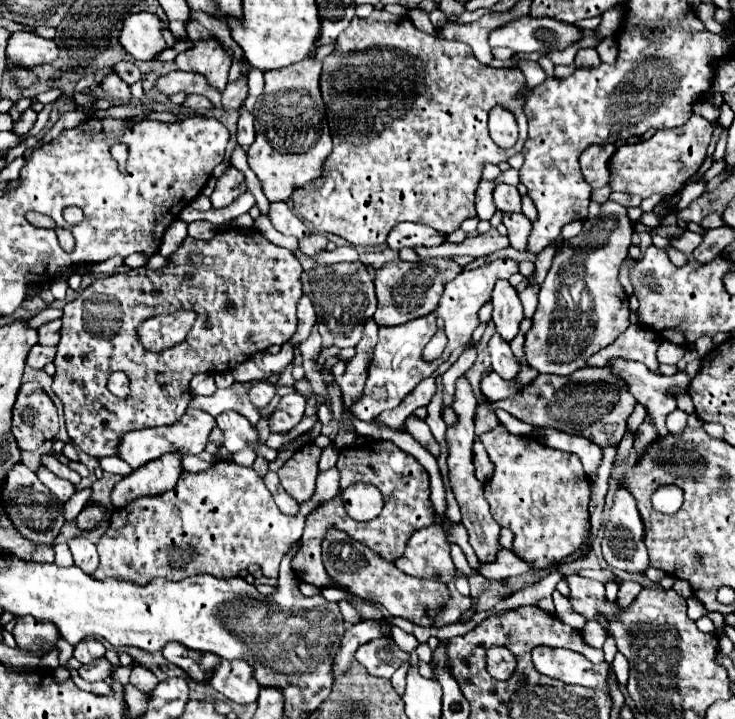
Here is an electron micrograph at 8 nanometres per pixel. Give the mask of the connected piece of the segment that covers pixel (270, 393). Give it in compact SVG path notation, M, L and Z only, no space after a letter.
M259 382L249 390L249 398L257 410L265 408L273 396L275 396L275 384L271 384L271 382Z

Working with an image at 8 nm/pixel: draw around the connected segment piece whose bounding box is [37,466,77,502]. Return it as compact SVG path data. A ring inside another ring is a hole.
M41 466L41 468L37 470L37 476L39 476L39 480L41 480L61 502L67 502L67 500L77 492L71 482L55 476L55 474L49 472L45 466Z

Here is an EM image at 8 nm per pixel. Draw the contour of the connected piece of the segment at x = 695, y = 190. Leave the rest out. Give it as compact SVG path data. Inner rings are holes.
M701 180L685 186L683 192L681 192L681 200L679 200L673 208L675 208L675 210L685 210L685 208L687 208L693 200L697 200L703 192L705 192L705 182L701 182Z

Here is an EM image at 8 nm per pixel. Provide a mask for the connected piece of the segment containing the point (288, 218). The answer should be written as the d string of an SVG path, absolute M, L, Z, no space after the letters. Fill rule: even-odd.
M275 202L269 208L269 220L273 222L273 226L285 234L285 236L295 236L295 238L305 238L309 236L309 228L287 208L285 202Z

